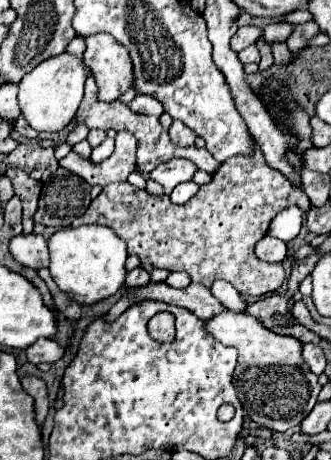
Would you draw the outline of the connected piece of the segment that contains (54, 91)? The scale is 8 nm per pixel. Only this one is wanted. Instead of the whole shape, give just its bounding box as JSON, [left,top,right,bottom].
[18,53,86,131]

